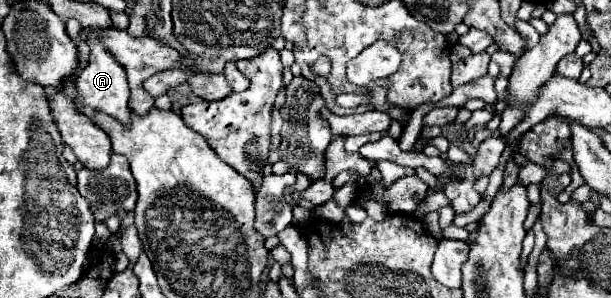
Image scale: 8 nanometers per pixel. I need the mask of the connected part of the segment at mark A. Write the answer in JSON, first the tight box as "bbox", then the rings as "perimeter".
{"bbox":[75,33,131,125],"perimeter":[[[93,33],[87,43],[91,47],[91,61],[89,61],[89,65],[81,71],[81,75],[75,81],[77,95],[81,97],[81,103],[83,103],[85,113],[99,113],[101,111],[101,113],[107,113],[107,115],[115,117],[123,125],[129,125],[131,111],[127,107],[127,101],[129,101],[129,85],[127,85],[125,69],[111,57],[109,51],[103,49],[101,41],[97,39],[97,33]]]}

